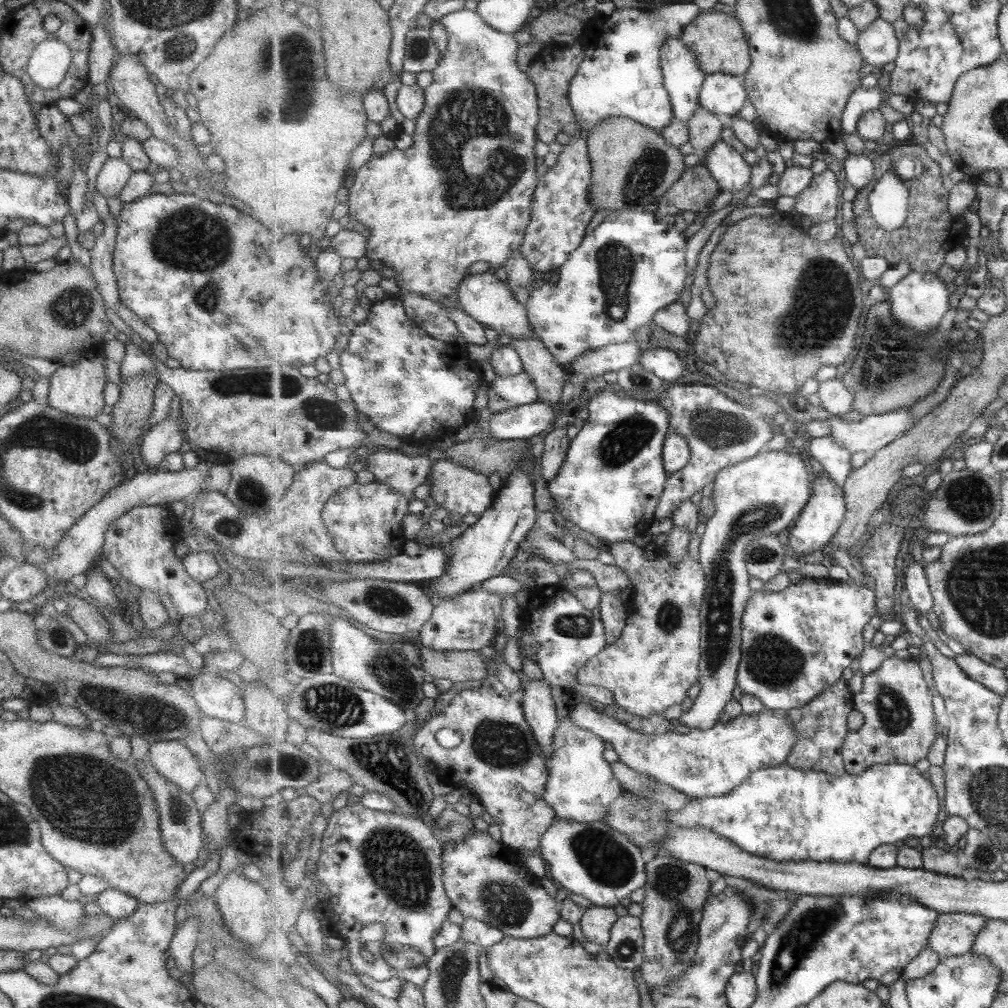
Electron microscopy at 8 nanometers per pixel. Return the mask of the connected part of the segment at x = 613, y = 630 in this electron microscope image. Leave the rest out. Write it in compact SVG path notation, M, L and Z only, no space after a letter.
M608 592L602 594L600 602L600 616L606 624L606 635L609 645L621 638L625 625L628 624L627 608L619 597L619 593Z

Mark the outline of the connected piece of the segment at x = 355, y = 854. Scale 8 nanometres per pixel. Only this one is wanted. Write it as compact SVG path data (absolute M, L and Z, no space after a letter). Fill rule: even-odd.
M360 803L347 804L334 811L322 838L321 854L316 863L314 872L321 884L325 885L331 894L329 902L332 904L333 918L330 930L332 934L345 938L348 944L349 956L352 965L359 974L372 976L375 980L386 981L391 978L405 978L409 982L425 986L430 977L429 960L437 952L435 937L439 936L443 925L449 918L449 912L454 904L447 894L446 882L443 881L443 872L446 864L442 859L443 844L435 831L427 826L422 819L409 817L388 811L375 811ZM380 922L384 927L384 942L401 942L401 949L420 955L423 963L419 970L401 970L379 964L366 963L361 952L361 930L371 924Z

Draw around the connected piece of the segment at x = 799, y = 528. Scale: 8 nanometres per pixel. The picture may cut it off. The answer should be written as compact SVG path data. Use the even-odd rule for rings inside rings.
M823 470L823 473L814 479L810 502L807 503L802 515L789 533L788 546L790 549L799 556L815 551L827 551L831 538L835 536L845 518L847 512L845 497L844 489Z

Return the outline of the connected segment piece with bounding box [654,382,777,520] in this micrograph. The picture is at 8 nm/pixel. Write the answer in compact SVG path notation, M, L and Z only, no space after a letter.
M704 382L666 388L654 399L670 413L670 432L682 434L692 454L687 466L667 479L666 490L658 504L656 518L659 520L671 519L691 496L699 494L707 484L714 483L723 468L752 459L765 450L777 430L755 407L742 406Z

